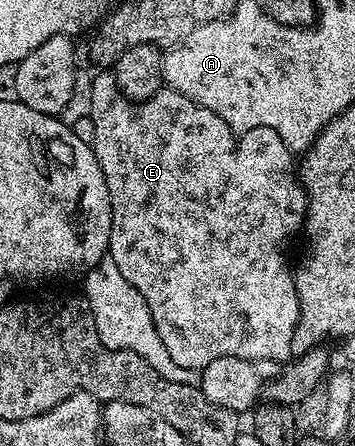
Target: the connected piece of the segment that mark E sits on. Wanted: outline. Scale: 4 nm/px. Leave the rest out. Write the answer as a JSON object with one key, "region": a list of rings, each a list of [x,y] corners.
{"region":[[[104,68],[96,73],[100,74],[92,78],[88,102],[92,105],[90,115],[94,122],[94,142],[91,147],[106,176],[106,188],[112,201],[112,227],[107,257],[112,258],[114,264],[118,264],[122,276],[126,276],[126,280],[130,280],[130,284],[134,284],[134,288],[138,288],[138,292],[146,300],[150,316],[154,320],[154,328],[158,328],[158,336],[162,336],[162,344],[166,344],[166,352],[170,352],[174,364],[182,364],[182,368],[190,368],[197,372],[204,370],[206,364],[210,364],[210,360],[218,360],[218,356],[287,363],[293,357],[292,341],[296,338],[296,326],[301,325],[301,320],[296,275],[293,267],[288,267],[288,254],[284,249],[295,234],[301,233],[304,218],[308,215],[308,193],[300,183],[293,151],[289,150],[282,136],[274,132],[274,128],[259,126],[238,136],[226,124],[226,120],[222,120],[222,116],[182,96],[182,92],[165,88],[150,96],[150,100],[131,102],[118,88],[116,75],[111,69]]]}

